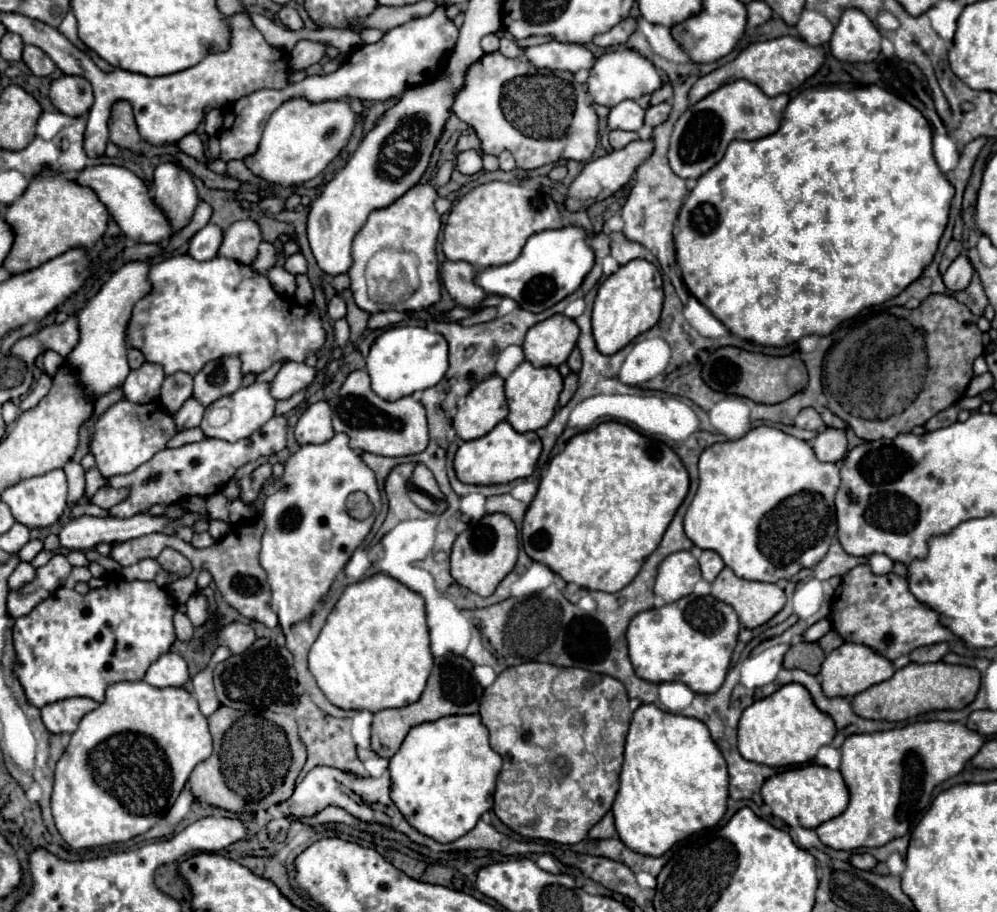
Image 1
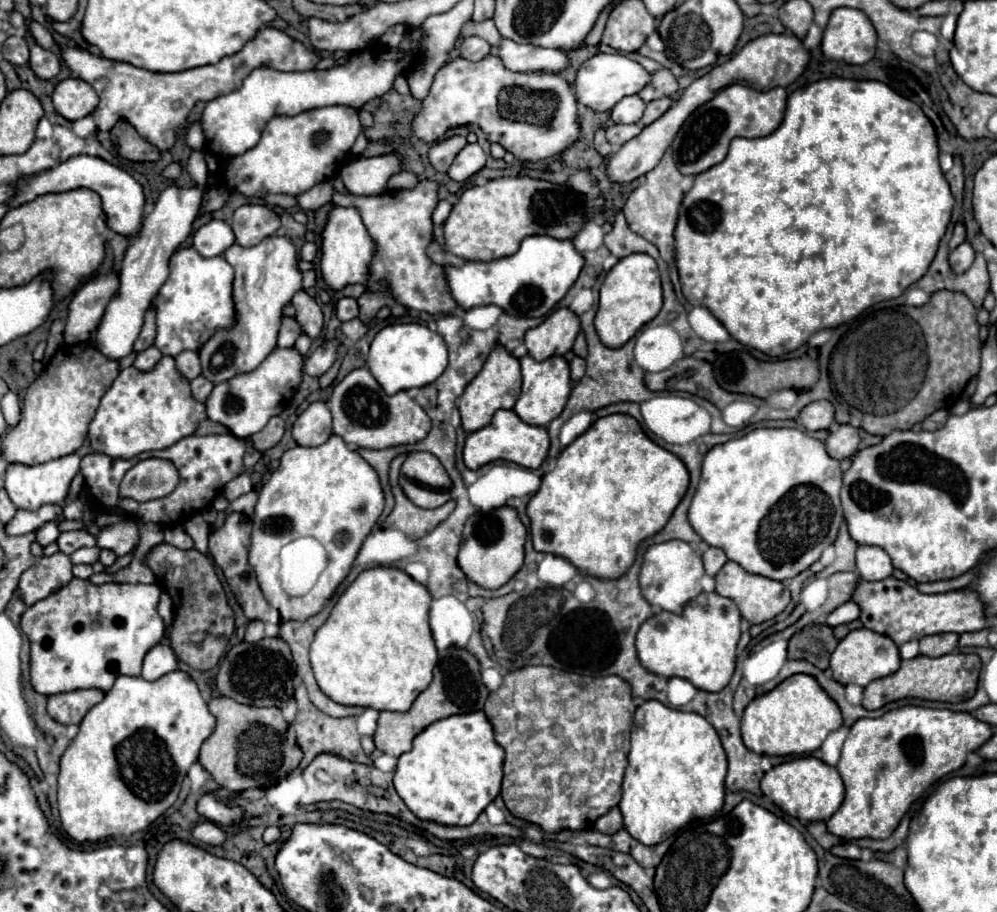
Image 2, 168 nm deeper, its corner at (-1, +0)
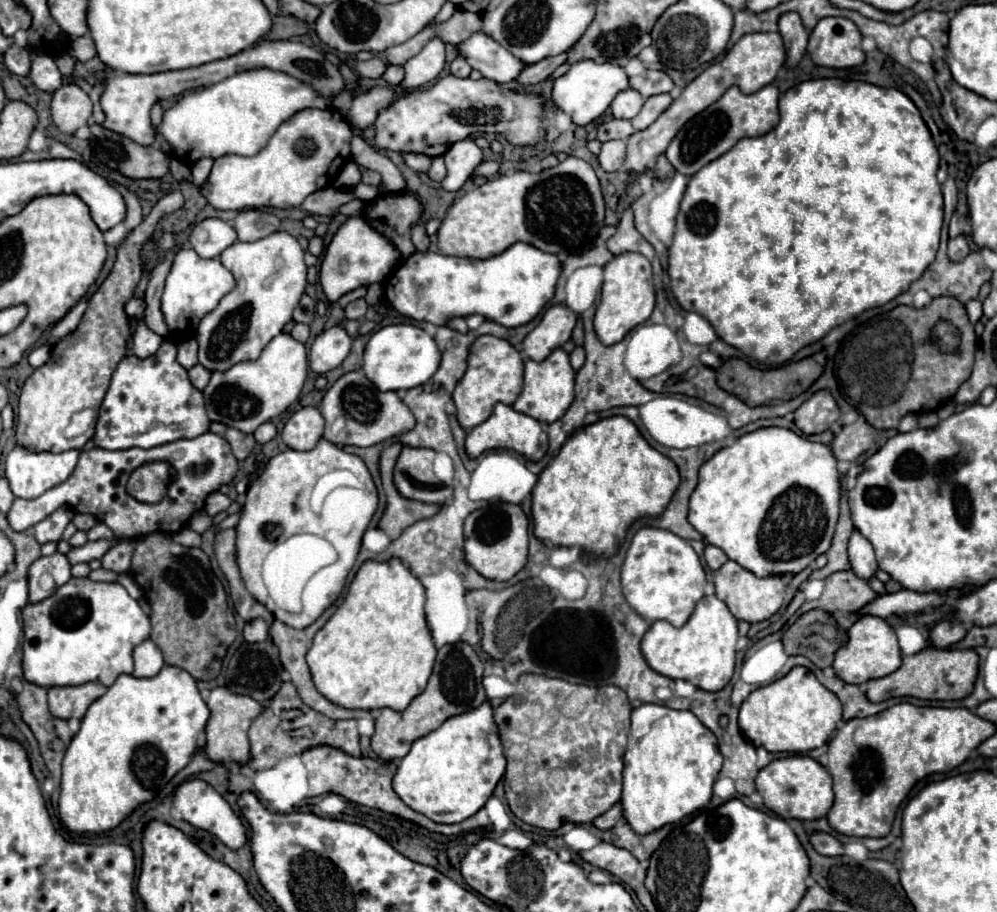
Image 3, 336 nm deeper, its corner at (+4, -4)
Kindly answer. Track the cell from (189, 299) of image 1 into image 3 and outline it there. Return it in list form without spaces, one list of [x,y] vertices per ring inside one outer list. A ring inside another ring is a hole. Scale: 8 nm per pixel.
[[[180,248],[176,252],[176,258],[174,258],[172,270],[166,278],[166,286],[164,286],[164,294],[162,294],[162,314],[164,314],[170,336],[180,338],[182,332],[192,336],[196,332],[200,320],[206,314],[210,314],[218,306],[220,298],[226,292],[230,292],[232,288],[234,288],[232,272],[226,270],[218,258],[204,260],[192,248]]]

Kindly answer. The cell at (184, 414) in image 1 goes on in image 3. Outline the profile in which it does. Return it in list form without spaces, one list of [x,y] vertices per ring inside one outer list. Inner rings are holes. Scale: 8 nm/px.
[[[196,364],[194,368],[190,368],[188,376],[190,376],[192,386],[198,388],[198,390],[204,390],[206,384],[208,384],[208,380],[210,380],[210,372],[206,372],[206,368],[202,368],[200,364]]]

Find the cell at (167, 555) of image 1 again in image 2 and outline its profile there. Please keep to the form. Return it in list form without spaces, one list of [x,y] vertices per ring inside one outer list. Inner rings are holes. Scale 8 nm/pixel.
[[[161,542],[147,554],[147,566],[153,570],[157,584],[173,596],[175,618],[169,628],[169,638],[175,656],[193,670],[211,670],[225,654],[235,632],[233,610],[227,604],[223,584],[215,574],[211,558],[197,550],[179,550]]]

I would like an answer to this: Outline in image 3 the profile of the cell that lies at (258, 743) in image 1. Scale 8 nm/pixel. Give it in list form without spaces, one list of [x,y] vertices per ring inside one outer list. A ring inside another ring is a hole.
[[[214,688],[206,700],[210,708],[210,720],[206,724],[206,748],[204,754],[212,762],[236,762],[238,766],[246,766],[252,760],[250,754],[250,740],[248,740],[248,728],[264,710],[262,704],[256,700],[250,700],[248,696],[234,696],[232,692],[226,692],[226,688]]]

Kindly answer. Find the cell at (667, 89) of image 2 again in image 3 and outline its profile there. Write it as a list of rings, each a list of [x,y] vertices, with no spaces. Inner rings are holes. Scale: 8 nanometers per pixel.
[[[646,70],[642,76],[632,76],[630,86],[642,94],[642,98],[650,98],[654,94],[664,94],[674,88],[670,76],[662,70]]]

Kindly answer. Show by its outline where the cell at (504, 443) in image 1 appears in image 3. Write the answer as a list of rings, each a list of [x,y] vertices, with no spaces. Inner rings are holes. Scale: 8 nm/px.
[[[496,404],[492,416],[486,422],[482,422],[480,426],[472,428],[466,436],[466,454],[468,454],[468,458],[474,460],[486,450],[512,450],[512,452],[522,454],[524,458],[528,458],[532,462],[538,462],[548,450],[548,436],[546,436],[544,428],[538,420],[516,412],[512,406]]]

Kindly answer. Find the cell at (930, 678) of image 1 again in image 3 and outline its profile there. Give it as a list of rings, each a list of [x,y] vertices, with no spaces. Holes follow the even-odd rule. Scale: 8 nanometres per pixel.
[[[924,648],[914,656],[904,656],[902,666],[896,672],[884,678],[870,680],[866,684],[866,698],[870,702],[884,702],[888,698],[898,696],[914,696],[922,700],[962,700],[970,696],[976,674],[978,674],[978,654],[974,650]]]

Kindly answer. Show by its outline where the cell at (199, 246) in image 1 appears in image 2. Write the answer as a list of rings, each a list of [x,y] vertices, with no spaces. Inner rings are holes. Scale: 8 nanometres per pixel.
[[[209,220],[193,236],[193,248],[205,258],[221,256],[233,244],[235,244],[235,234],[231,226],[223,220]]]

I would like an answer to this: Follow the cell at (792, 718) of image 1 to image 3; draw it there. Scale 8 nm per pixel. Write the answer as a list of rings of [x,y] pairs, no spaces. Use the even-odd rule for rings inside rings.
[[[796,666],[784,678],[754,690],[742,702],[738,726],[754,746],[762,746],[768,752],[804,754],[824,746],[840,720],[840,700],[830,690],[822,688],[808,668]]]

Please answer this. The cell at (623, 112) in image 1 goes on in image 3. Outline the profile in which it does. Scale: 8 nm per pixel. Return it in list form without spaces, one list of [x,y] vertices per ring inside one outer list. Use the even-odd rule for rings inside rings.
[[[628,88],[628,90],[620,92],[620,94],[614,98],[614,102],[612,102],[610,108],[612,108],[614,118],[632,120],[632,118],[642,110],[642,106],[644,106],[644,98],[642,98],[638,92],[634,92],[632,88]]]

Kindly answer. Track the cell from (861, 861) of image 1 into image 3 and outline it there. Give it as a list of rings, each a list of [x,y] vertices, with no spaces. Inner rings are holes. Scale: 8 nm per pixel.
[[[814,832],[814,834],[810,836],[810,842],[812,842],[814,850],[816,850],[818,854],[822,854],[822,856],[840,856],[840,854],[844,854],[842,844],[840,844],[834,836],[830,836],[830,834]]]

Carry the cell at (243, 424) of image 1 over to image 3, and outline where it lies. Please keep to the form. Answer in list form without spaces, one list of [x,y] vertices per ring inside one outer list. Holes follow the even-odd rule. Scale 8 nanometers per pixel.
[[[278,334],[262,350],[260,358],[254,362],[234,364],[226,372],[214,372],[208,386],[204,388],[206,412],[212,422],[222,422],[230,428],[236,428],[246,434],[282,414],[302,392],[308,374],[306,348],[302,342],[296,342],[290,334]]]

